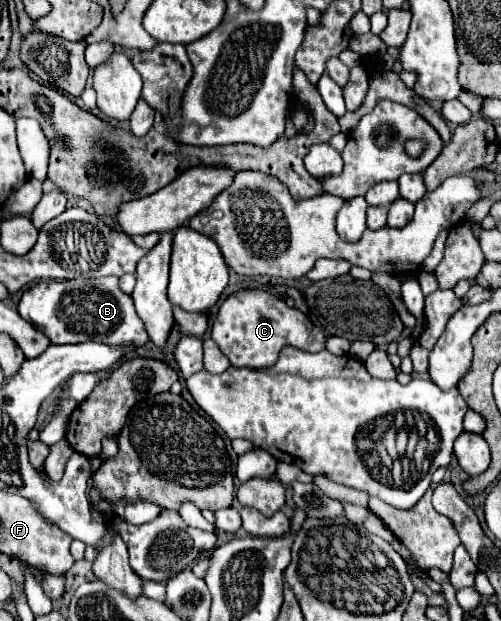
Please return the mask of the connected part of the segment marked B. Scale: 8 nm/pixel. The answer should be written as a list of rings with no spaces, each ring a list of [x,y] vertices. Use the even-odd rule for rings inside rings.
[[[95,277],[95,279],[73,279],[73,281],[39,281],[33,287],[23,291],[19,305],[17,305],[17,311],[25,321],[29,321],[37,329],[41,329],[55,345],[85,343],[85,341],[93,339],[93,341],[105,343],[105,345],[135,343],[137,347],[141,347],[149,341],[143,321],[135,313],[133,299],[131,299],[131,295],[127,295],[119,289],[117,277]]]

